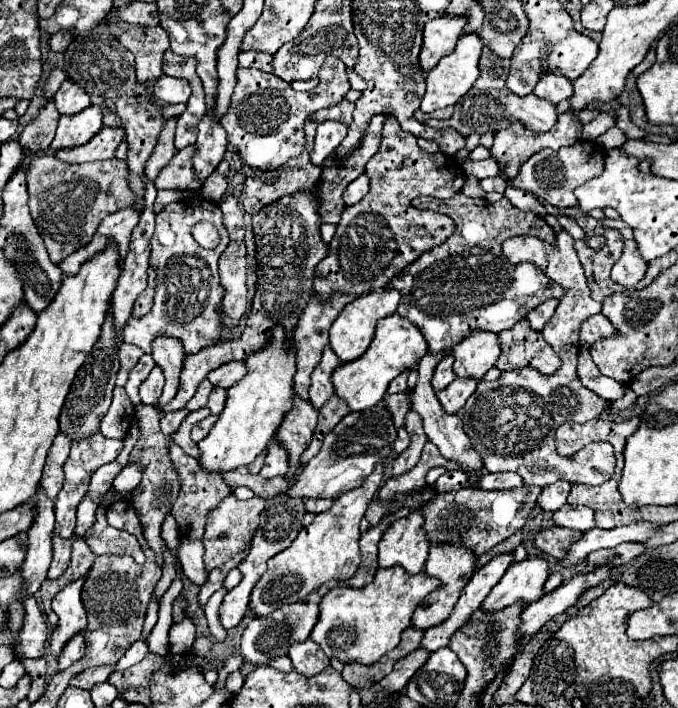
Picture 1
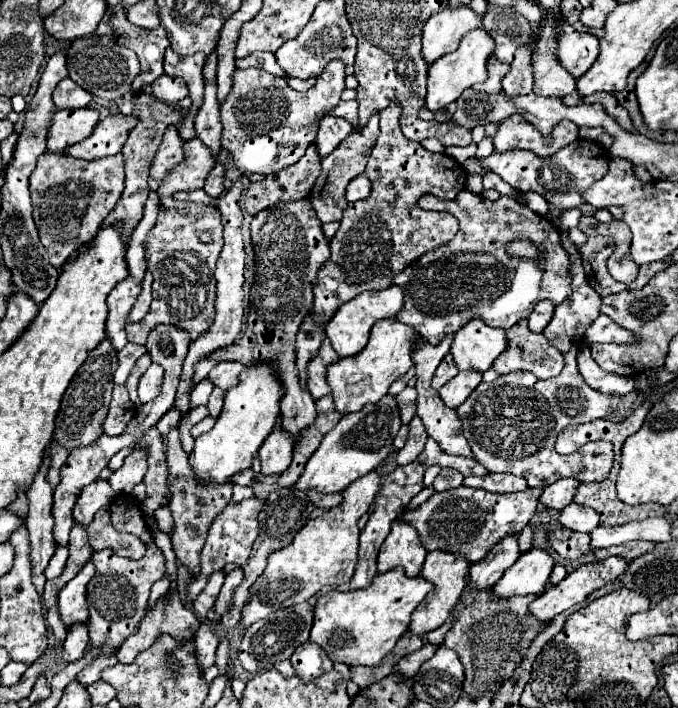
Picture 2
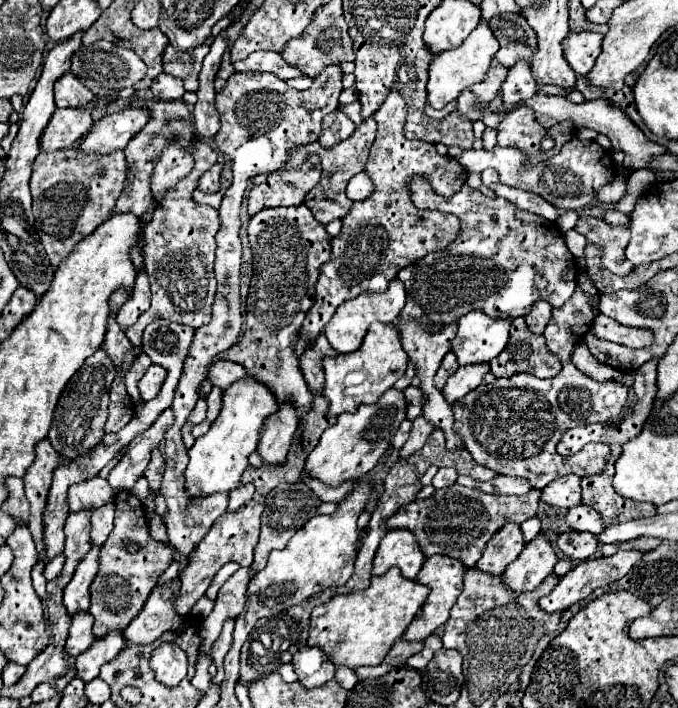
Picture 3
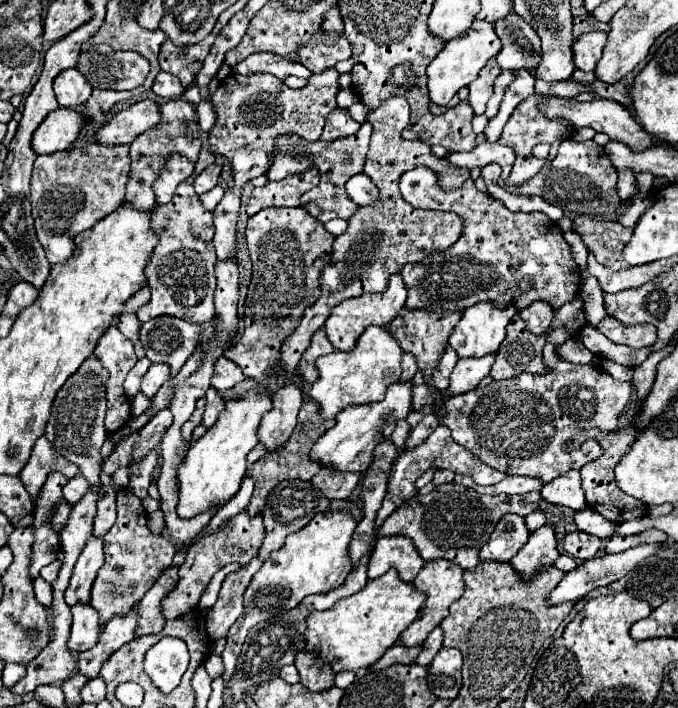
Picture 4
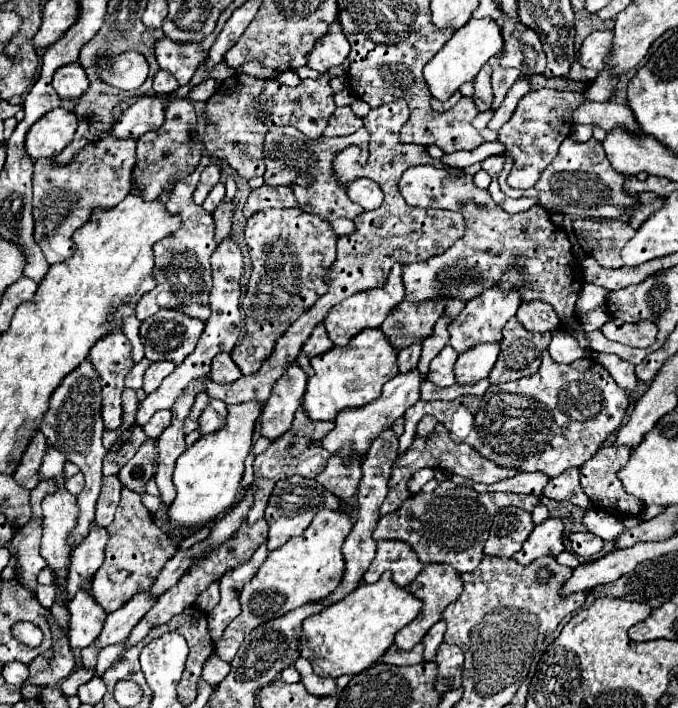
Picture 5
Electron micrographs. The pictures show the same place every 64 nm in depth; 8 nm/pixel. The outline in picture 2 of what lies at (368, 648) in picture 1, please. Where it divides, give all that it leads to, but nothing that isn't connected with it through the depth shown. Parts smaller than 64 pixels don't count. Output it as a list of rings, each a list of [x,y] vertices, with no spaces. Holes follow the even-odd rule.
[[[392,568],[384,574],[376,574],[366,590],[328,592],[314,608],[310,642],[322,646],[334,662],[342,662],[346,666],[376,666],[408,630],[412,612],[430,590],[432,584],[422,576],[408,578],[402,568]]]

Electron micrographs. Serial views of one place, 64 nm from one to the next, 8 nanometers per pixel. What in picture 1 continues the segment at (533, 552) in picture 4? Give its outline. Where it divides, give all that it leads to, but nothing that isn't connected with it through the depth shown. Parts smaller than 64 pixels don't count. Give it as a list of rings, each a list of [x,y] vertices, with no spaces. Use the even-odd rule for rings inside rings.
[[[528,556],[522,562],[512,564],[508,572],[500,578],[496,588],[486,596],[484,604],[480,606],[486,612],[502,610],[504,606],[510,606],[518,600],[524,600],[526,604],[536,602],[544,596],[544,582],[548,578],[548,560],[542,556]]]

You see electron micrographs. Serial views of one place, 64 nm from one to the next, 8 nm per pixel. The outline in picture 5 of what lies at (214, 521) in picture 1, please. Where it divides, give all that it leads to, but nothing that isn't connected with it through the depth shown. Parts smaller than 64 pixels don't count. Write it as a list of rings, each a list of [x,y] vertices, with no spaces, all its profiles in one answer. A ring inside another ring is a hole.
[[[260,520],[260,522],[252,524],[252,526],[244,522],[244,524],[240,526],[240,532],[236,532],[236,536],[232,536],[232,540],[228,540],[228,544],[222,544],[216,552],[212,552],[212,554],[210,554],[208,558],[204,558],[200,564],[192,566],[192,568],[178,580],[176,586],[172,586],[168,592],[164,592],[164,594],[160,596],[160,600],[148,610],[148,614],[132,628],[132,632],[130,632],[130,636],[128,636],[128,642],[124,642],[124,644],[112,644],[112,646],[102,648],[102,650],[98,652],[96,676],[104,676],[104,672],[106,672],[108,668],[112,668],[112,664],[124,654],[124,650],[128,650],[128,648],[132,648],[134,644],[138,644],[140,640],[144,640],[152,628],[156,628],[156,626],[160,626],[160,624],[166,624],[172,616],[176,616],[176,614],[182,612],[184,608],[192,606],[192,604],[196,602],[196,598],[198,598],[204,590],[208,590],[208,586],[210,586],[212,582],[218,582],[228,570],[232,570],[232,568],[248,562],[248,560],[252,558],[252,554],[256,552],[256,548],[258,548],[262,542],[266,542],[266,538],[268,538],[268,522],[266,522],[266,520]]]

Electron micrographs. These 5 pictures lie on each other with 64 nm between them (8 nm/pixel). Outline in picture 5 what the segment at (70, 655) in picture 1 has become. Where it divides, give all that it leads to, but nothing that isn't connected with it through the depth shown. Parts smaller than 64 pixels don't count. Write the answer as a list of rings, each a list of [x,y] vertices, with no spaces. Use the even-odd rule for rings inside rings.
[[[88,586],[80,588],[80,592],[76,592],[76,596],[72,598],[70,614],[68,642],[72,648],[90,646],[98,638],[108,616],[108,612],[100,608],[100,604],[96,604]]]

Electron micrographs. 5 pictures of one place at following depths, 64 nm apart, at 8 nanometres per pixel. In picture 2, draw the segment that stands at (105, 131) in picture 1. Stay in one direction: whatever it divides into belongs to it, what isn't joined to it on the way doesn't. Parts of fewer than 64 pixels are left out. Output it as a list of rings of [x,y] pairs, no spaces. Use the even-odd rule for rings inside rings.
[[[110,114],[96,124],[88,140],[74,144],[66,150],[66,154],[82,158],[82,160],[96,160],[102,156],[114,156],[122,150],[128,132],[136,126],[136,116],[124,114]]]

